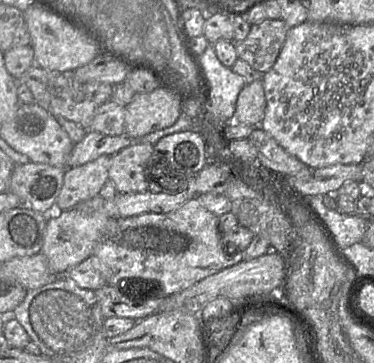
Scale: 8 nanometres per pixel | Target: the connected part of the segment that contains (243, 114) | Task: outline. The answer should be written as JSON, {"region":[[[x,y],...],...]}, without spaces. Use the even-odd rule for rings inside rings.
{"region":[[[262,79],[246,84],[240,91],[233,116],[234,122],[259,126],[264,118],[266,99]]]}

